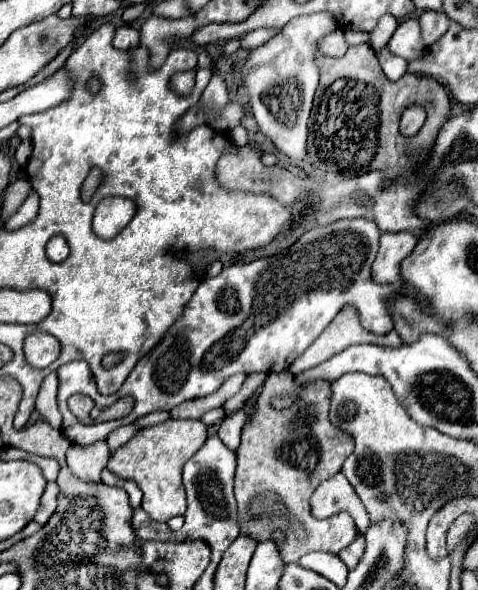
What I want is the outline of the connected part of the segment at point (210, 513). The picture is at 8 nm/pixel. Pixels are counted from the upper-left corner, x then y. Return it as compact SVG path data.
M207 439L207 443L185 463L183 467L183 487L187 491L187 511L185 511L185 525L179 531L171 531L167 525L159 525L151 521L143 509L137 509L133 515L133 533L137 543L153 541L159 537L161 541L189 541L189 539L203 539L211 543L211 563L217 569L225 549L235 541L239 535L237 525L237 505L233 497L233 473L235 473L235 453L231 453L223 441Z

